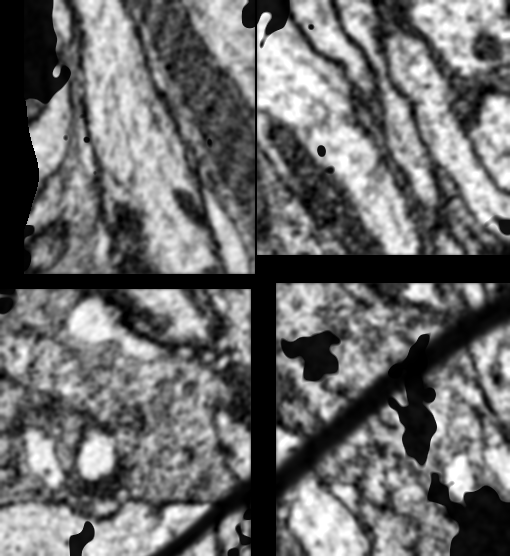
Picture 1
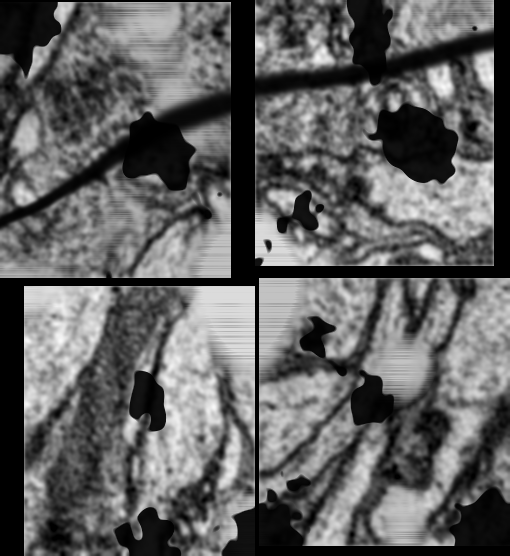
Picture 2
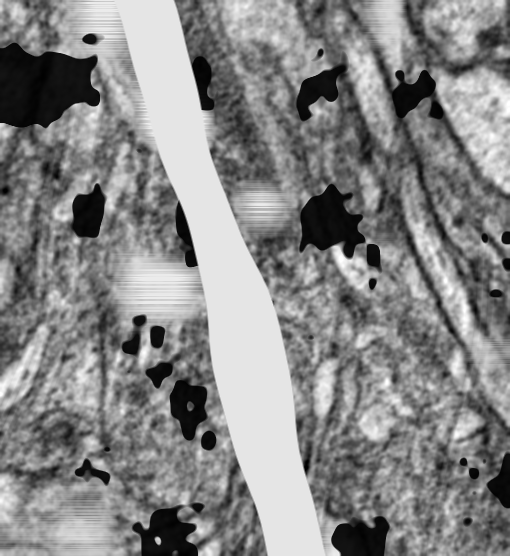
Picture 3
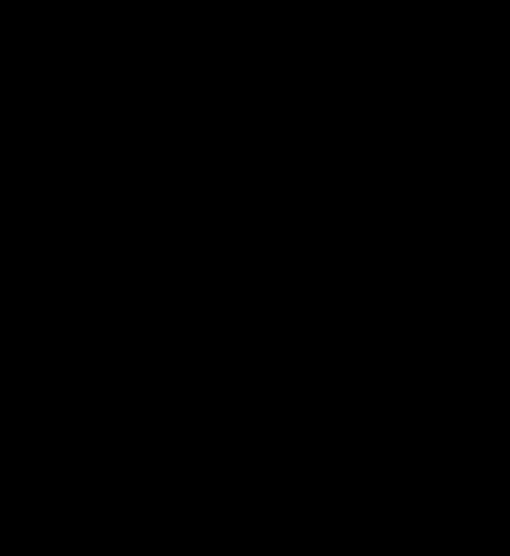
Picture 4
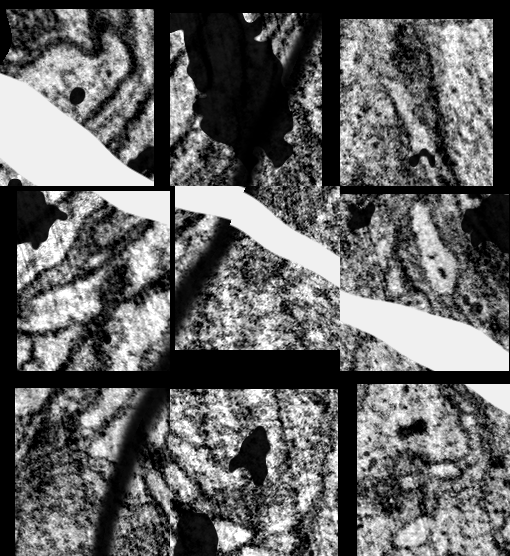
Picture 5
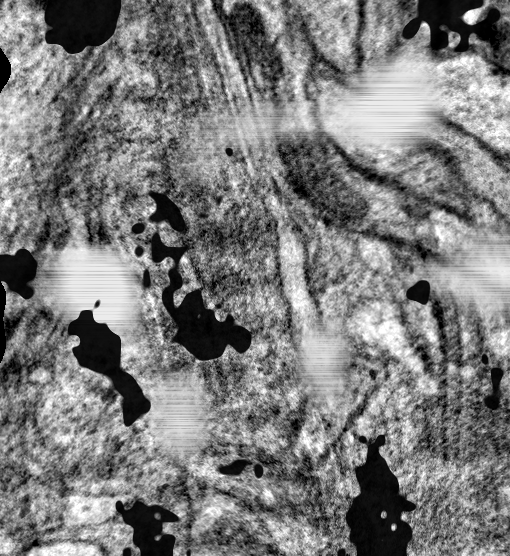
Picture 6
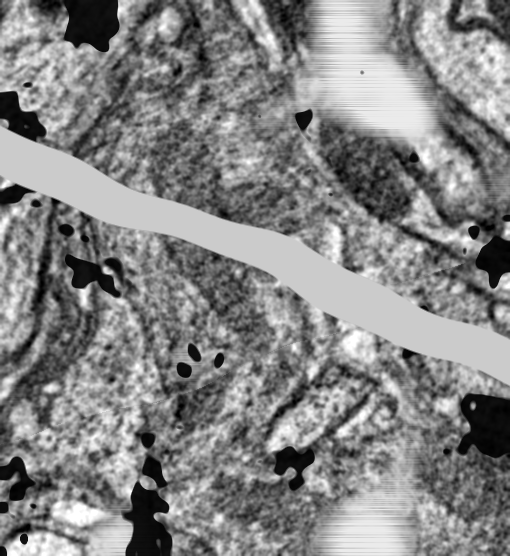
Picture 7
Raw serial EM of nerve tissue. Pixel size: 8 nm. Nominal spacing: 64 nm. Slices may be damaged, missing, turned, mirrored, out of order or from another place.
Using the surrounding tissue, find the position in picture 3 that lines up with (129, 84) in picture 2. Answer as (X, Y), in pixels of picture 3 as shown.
(380, 320)

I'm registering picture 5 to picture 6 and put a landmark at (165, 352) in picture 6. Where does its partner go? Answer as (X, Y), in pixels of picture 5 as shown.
(339, 343)

